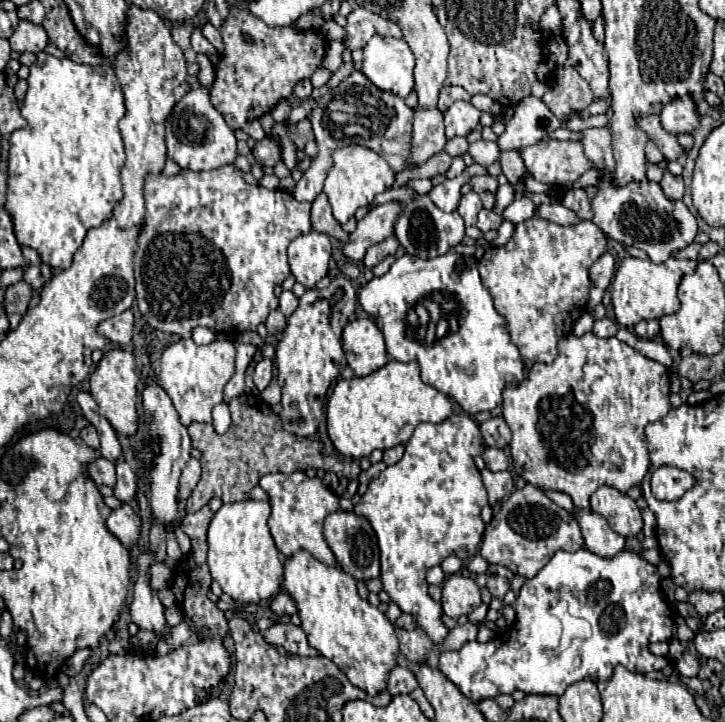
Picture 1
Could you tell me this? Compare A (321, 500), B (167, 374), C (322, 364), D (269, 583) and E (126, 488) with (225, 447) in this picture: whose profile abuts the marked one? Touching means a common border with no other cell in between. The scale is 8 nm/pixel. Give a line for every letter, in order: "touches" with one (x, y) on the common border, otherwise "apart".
A: touches (281, 472)
B: touches (199, 423)
C: touches (288, 431)
D: touches (235, 502)
E: apart

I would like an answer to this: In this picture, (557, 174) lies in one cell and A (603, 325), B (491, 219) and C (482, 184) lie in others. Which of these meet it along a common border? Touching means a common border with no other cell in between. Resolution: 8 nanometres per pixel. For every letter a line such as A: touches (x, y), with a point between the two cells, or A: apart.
A: apart
B: apart
C: apart

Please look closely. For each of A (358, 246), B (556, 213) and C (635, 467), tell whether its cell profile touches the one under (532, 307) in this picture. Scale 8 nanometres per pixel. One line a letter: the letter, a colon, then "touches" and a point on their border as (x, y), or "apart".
A: apart
B: touches (555, 222)
C: touches (557, 352)

